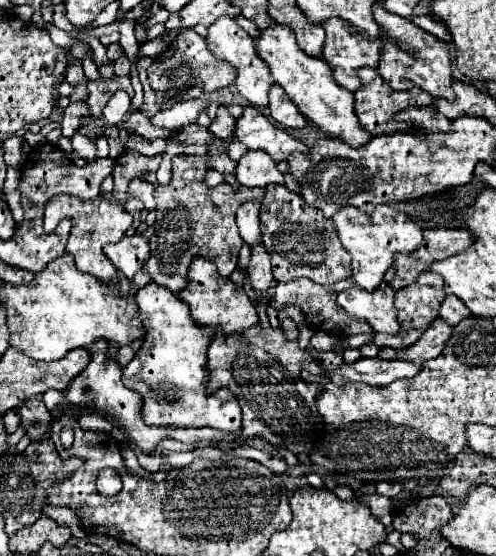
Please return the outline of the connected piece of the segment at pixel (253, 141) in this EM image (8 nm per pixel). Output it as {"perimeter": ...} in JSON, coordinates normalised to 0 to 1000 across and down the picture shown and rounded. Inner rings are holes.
{"perimeter":[[[496,191],[492,205],[476,216],[472,252],[488,255],[500,270],[532,270],[552,291],[577,288],[589,273],[621,277],[625,270],[617,259],[536,212],[516,191]]]}

